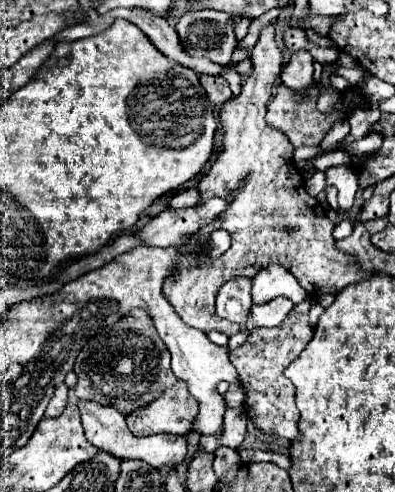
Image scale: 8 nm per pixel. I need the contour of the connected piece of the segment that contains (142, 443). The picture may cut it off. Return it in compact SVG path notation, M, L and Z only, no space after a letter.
M80 401L80 415L82 415L82 427L86 433L86 439L96 445L98 449L106 453L114 453L118 459L140 459L146 461L148 465L154 465L154 469L168 467L176 469L178 465L188 461L188 439L186 435L176 435L176 433L158 433L150 437L138 437L130 433L126 425L126 417L112 405L100 405L96 401Z

